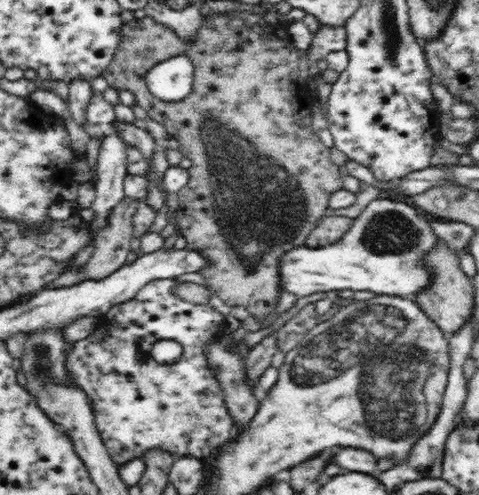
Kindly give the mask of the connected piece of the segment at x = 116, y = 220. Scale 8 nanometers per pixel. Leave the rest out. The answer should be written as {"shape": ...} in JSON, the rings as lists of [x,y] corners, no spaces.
{"shape":[[[125,196],[122,201],[119,201],[116,208],[114,208],[110,216],[108,216],[106,226],[100,228],[100,230],[96,232],[92,242],[94,252],[92,252],[87,262],[82,265],[82,268],[76,268],[76,270],[66,269],[60,276],[56,277],[56,280],[46,284],[44,288],[62,288],[90,279],[102,280],[102,278],[114,274],[116,270],[120,270],[120,268],[126,264],[126,256],[128,256],[128,253],[132,250],[130,242],[132,242],[132,238],[136,237],[134,236],[134,229],[132,229],[132,226],[133,215],[136,213],[137,208],[138,200],[132,200]]]}

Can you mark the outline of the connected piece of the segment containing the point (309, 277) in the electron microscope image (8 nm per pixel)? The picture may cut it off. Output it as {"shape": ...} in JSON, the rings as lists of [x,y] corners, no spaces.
{"shape":[[[376,199],[370,202],[366,209],[353,220],[350,230],[336,242],[318,248],[307,245],[292,248],[280,256],[280,291],[290,292],[298,296],[308,296],[313,292],[328,292],[329,290],[364,290],[376,295],[406,297],[422,292],[432,284],[430,269],[424,265],[424,256],[436,246],[438,235],[434,233],[428,218],[422,218],[416,208],[405,205],[402,201]]]}

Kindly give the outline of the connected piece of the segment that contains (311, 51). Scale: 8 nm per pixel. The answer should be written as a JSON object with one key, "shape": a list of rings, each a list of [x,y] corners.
{"shape":[[[320,24],[318,32],[313,35],[311,47],[306,51],[309,65],[318,68],[320,60],[329,52],[338,52],[338,50],[346,50],[346,29]]]}

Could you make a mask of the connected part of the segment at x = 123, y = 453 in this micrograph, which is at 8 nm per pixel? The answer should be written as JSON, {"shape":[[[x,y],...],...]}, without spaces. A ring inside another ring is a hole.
{"shape":[[[157,278],[145,284],[131,299],[126,300],[120,304],[116,304],[108,310],[105,315],[99,317],[96,331],[79,342],[74,343],[73,350],[66,354],[66,369],[70,375],[70,381],[76,383],[80,389],[84,390],[84,394],[88,401],[90,401],[90,408],[94,411],[94,423],[96,429],[100,433],[102,444],[106,445],[106,450],[112,460],[117,464],[126,464],[134,458],[140,459],[140,456],[152,448],[161,448],[170,454],[180,456],[193,456],[198,460],[204,460],[211,454],[213,449],[221,446],[233,427],[233,418],[228,412],[226,403],[223,399],[223,394],[219,382],[215,379],[212,370],[209,369],[206,357],[204,355],[204,348],[218,342],[218,339],[224,334],[226,319],[220,312],[216,311],[208,304],[190,304],[187,300],[178,298],[174,293],[174,287],[179,282],[173,278]],[[160,340],[174,340],[180,342],[182,345],[182,356],[173,365],[163,365],[152,357],[151,351],[154,344]]]}

